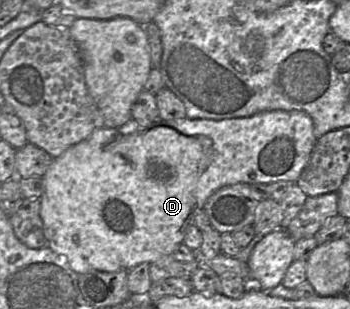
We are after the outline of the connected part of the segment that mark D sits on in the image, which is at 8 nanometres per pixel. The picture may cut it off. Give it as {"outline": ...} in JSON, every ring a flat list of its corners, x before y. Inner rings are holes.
{"outline":[[264,111,244,118,224,120,184,118,182,120,157,121,150,126,141,126,130,119,118,128,102,127,93,131,85,140,68,148,63,154,53,159,52,164,42,177,44,193,40,197,40,216,47,247,62,256,69,267,78,275,91,271,115,272,131,270,142,263,153,263,163,256,174,252,182,243,188,227,193,224,193,218,198,210,216,190,238,183,270,184,278,181,295,183,306,167,312,149,316,143,311,117,303,111]]}

